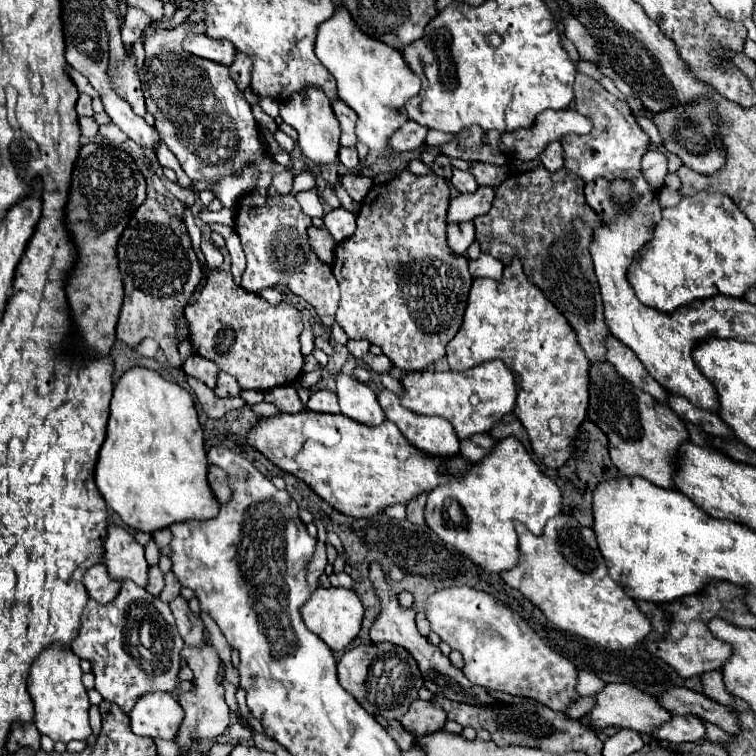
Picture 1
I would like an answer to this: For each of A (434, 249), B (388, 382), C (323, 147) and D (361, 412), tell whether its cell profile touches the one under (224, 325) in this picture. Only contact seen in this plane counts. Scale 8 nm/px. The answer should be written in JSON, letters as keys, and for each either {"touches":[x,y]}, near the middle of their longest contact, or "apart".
{"A":"apart","B":"apart","C":"apart","D":"apart"}

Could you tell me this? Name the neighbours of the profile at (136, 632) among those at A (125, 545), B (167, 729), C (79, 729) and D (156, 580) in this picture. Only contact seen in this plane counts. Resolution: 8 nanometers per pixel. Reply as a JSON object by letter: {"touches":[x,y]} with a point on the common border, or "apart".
{"A":{"touches":[133,582]},"B":{"touches":[145,694]},"C":{"touches":[75,653]},"D":{"touches":[151,593]}}

